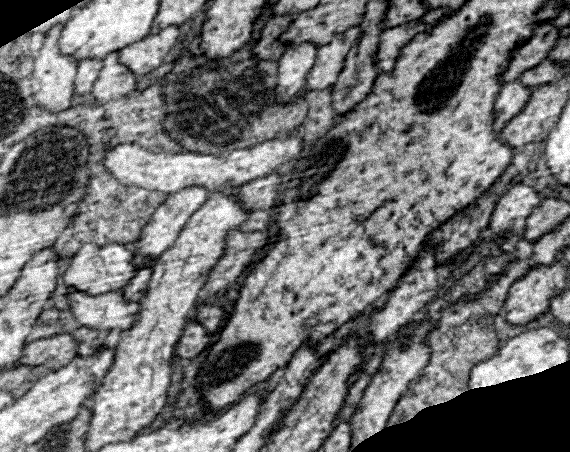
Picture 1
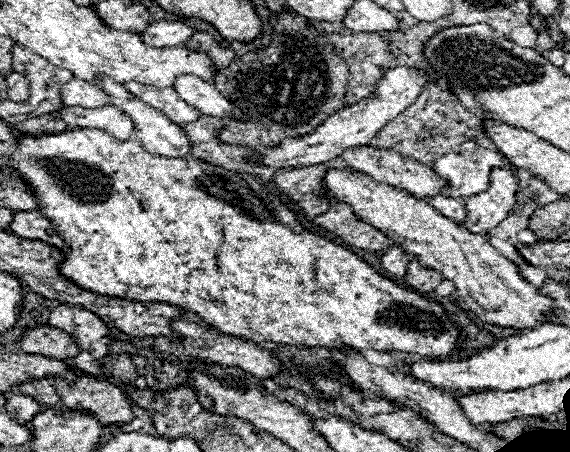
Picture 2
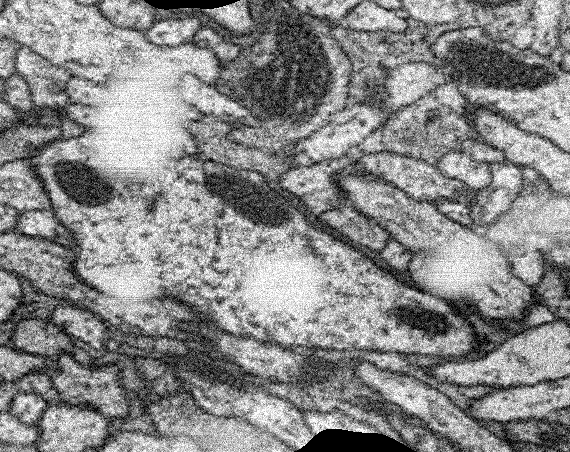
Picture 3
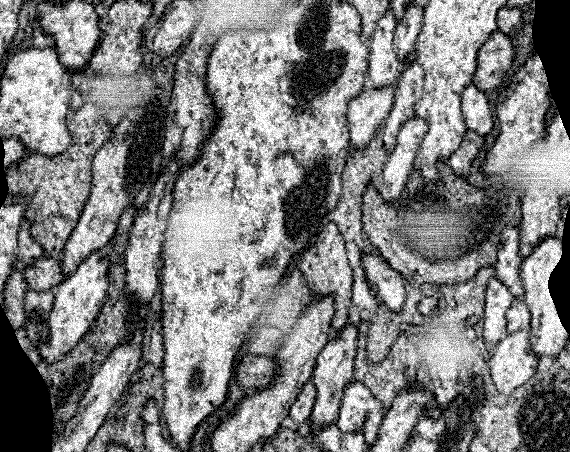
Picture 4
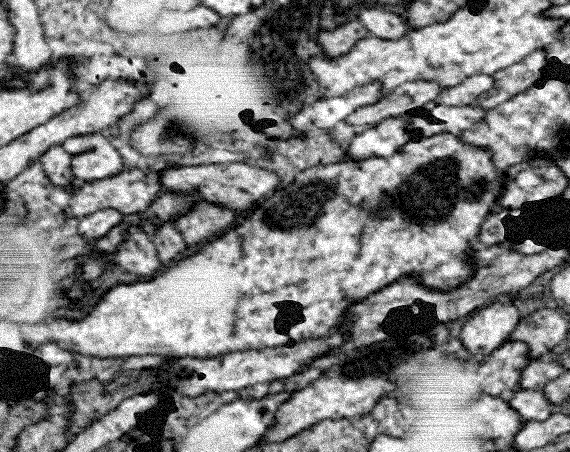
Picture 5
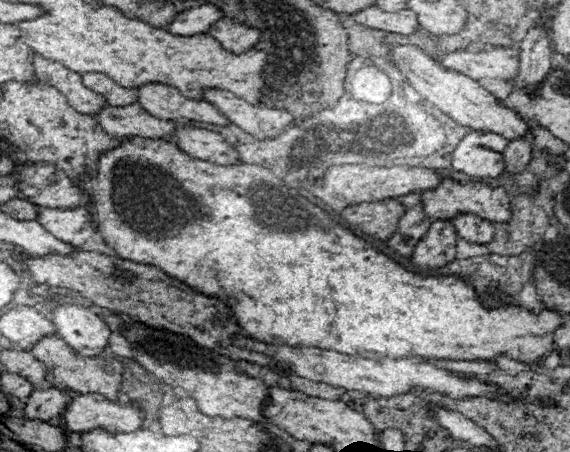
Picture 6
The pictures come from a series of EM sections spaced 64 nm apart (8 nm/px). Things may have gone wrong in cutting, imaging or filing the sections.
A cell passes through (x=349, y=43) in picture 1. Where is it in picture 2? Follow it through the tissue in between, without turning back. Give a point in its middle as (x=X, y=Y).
(x=163, y=101)

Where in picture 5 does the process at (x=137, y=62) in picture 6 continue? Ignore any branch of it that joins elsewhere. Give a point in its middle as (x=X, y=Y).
(x=480, y=39)

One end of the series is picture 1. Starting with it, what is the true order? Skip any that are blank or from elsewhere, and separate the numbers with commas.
1, 2, 3, 4, 5, 6

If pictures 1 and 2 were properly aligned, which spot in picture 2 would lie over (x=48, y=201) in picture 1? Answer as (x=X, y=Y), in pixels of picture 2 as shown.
(x=478, y=88)

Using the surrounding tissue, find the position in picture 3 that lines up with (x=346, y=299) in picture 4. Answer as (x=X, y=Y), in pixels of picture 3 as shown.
(x=360, y=168)

